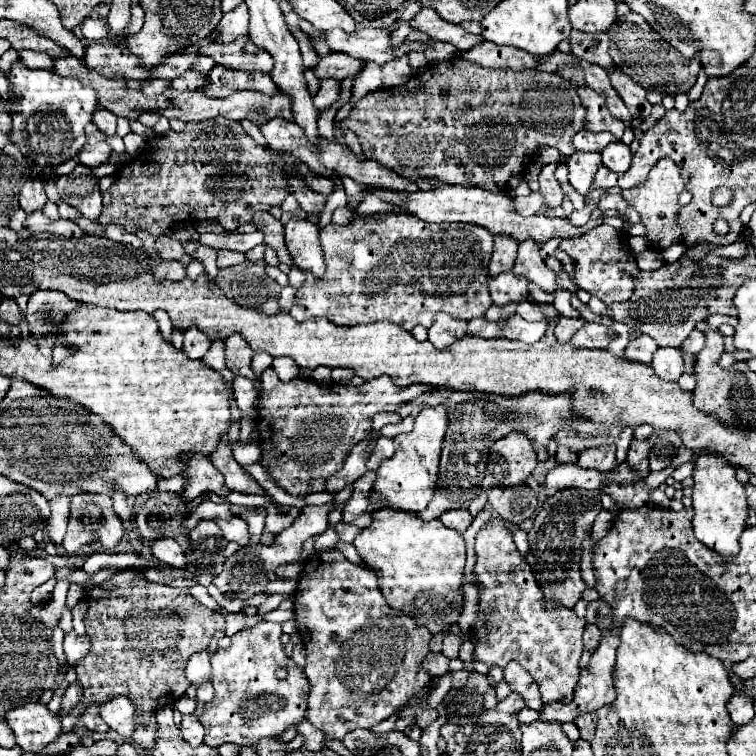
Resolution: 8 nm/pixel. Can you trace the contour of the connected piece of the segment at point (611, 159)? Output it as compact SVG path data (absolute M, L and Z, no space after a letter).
M615 141L615 143L607 145L601 151L601 155L603 155L603 165L615 173L625 173L629 169L631 157L633 157L629 145L625 145L623 141Z

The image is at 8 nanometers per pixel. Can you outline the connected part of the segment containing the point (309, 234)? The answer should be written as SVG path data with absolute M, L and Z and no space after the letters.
M291 219L285 225L287 249L301 269L311 269L317 277L325 275L325 257L319 245L319 227L309 219Z

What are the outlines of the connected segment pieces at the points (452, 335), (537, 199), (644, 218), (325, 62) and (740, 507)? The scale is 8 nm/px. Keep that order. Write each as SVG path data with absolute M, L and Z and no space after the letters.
M437 313L435 323L429 329L429 341L439 349L445 349L447 345L453 345L457 339L461 339L465 333L467 333L467 321L453 319L447 313Z
M539 191L527 195L527 197L515 197L515 209L521 213L521 215L533 215L533 213L539 213L543 209L543 195Z
M659 159L657 165L653 165L653 169L649 171L649 177L645 179L643 185L633 187L633 189L623 189L621 195L623 199L639 211L641 215L641 223L647 227L647 241L653 249L665 249L671 243L681 241L681 227L677 223L679 219L679 193L685 189L685 183L681 179L681 169L677 169L677 165L669 159Z
M333 53L329 57L323 57L317 65L315 65L315 75L317 77L341 77L347 79L351 75L357 75L361 69L365 67L365 61L355 59L347 53Z
M701 453L695 459L695 473L693 473L693 531L695 537L709 547L711 551L717 551L723 559L739 553L739 537L747 527L747 499L745 489L735 477L735 467L725 461L721 455L715 453Z

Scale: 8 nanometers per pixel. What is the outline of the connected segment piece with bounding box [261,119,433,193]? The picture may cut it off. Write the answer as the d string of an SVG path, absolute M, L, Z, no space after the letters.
M271 119L271 121L267 121L267 123L261 127L261 131L263 131L263 135L265 135L265 139L267 139L267 145L269 145L271 149L293 153L299 161L307 163L309 169L315 171L315 173L319 173L319 175L331 177L333 171L335 171L341 179L343 179L343 177L351 177L353 181L357 181L357 183L361 183L361 185L365 185L365 187L375 187L375 189L381 189L381 187L383 187L383 189L391 189L391 191L393 191L393 189L395 189L395 191L399 189L399 191L409 191L409 193L413 193L413 191L421 191L421 189L433 189L431 179L407 179L407 177L395 173L393 169L377 163L375 159L367 159L365 155L363 155L361 159L357 159L357 155L355 155L345 143L341 143L339 139L329 141L329 139L325 139L323 135L319 135L319 137L317 137L317 143L313 143L313 141L305 135L305 131L303 131L295 121Z

